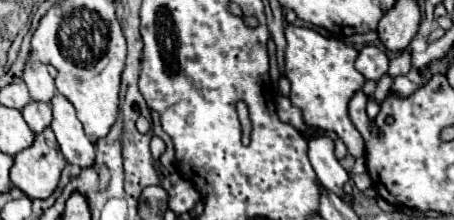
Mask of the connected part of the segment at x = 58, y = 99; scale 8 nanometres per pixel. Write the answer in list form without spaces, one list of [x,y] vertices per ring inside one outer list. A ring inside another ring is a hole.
[[[56,94],[52,98],[52,110],[54,110],[54,120],[50,128],[56,134],[64,158],[80,168],[94,164],[94,152],[96,152],[94,144],[86,136],[82,122],[78,122],[72,102],[62,94]]]

